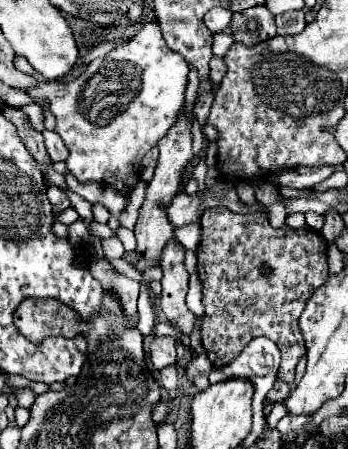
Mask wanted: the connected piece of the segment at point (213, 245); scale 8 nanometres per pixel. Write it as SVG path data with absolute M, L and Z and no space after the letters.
M211 207L201 215L201 243L197 247L197 273L203 283L205 315L201 319L201 341L207 359L221 369L255 337L269 337L281 347L277 379L293 383L295 365L305 355L299 333L299 315L313 289L327 277L327 241L309 227L271 227L267 213L237 215L227 207Z

